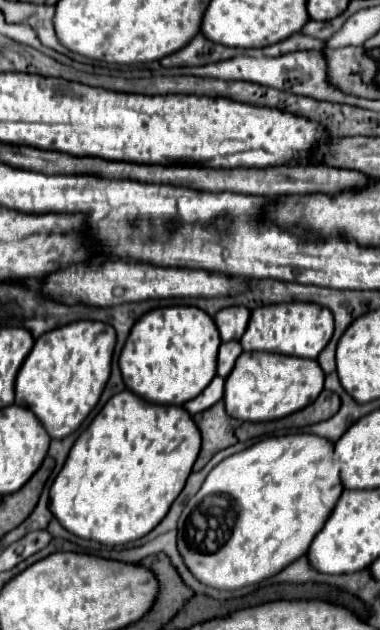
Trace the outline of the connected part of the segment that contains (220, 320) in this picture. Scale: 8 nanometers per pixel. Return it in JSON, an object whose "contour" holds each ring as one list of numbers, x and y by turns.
{"contour":[[231,306,231,308,223,308,215,314,215,324,219,328,221,340,223,342,231,342,231,340,239,340,247,328,251,312,245,306]]}

